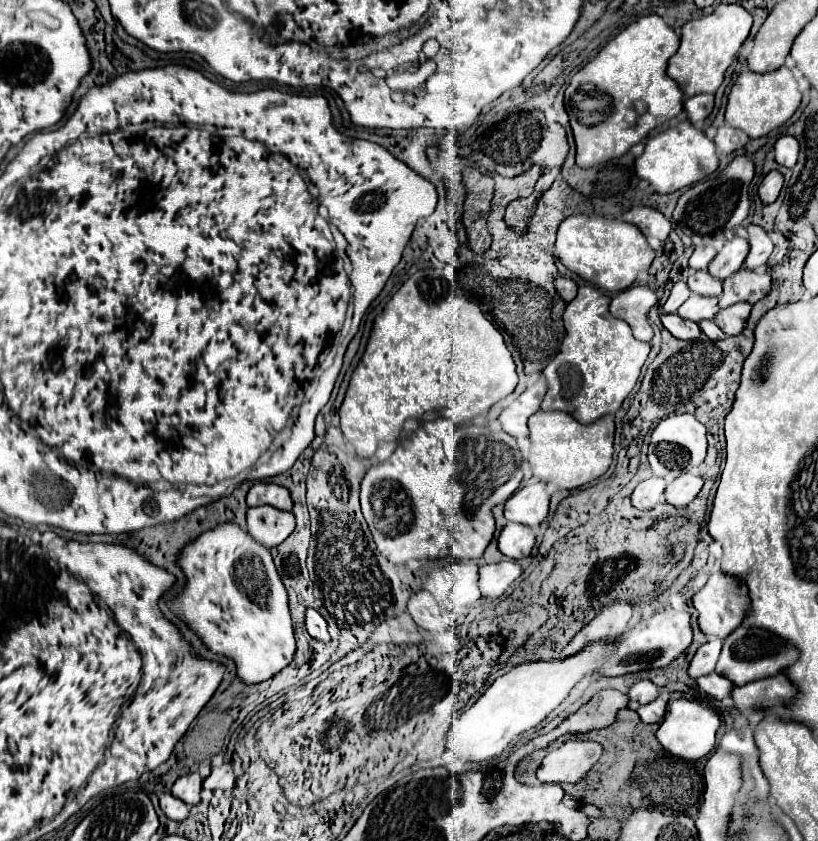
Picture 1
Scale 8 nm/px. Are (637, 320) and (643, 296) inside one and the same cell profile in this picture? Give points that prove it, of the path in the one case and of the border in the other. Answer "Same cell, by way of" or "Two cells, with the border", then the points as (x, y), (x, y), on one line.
Same cell, by way of (641, 308)

